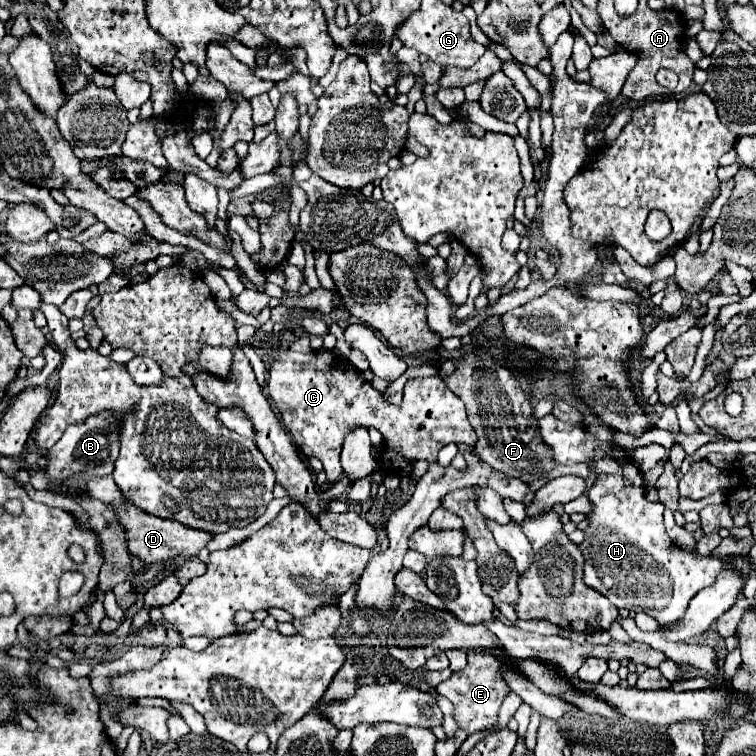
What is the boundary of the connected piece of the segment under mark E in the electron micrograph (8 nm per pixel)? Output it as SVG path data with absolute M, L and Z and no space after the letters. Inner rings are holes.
M468 651L468 665L462 671L452 673L452 677L440 683L436 689L440 695L448 697L454 703L456 707L454 719L458 727L464 729L468 735L482 731L486 727L492 727L496 723L496 713L504 697L510 693L508 683L500 679L500 663L496 661L496 657L488 653L476 653L476 651Z

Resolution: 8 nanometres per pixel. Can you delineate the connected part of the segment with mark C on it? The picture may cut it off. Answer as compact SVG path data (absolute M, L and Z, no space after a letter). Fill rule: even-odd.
M286 351L276 359L268 371L268 393L280 411L282 425L292 435L294 443L306 457L318 457L324 465L328 481L338 481L344 470L340 454L344 437L354 427L378 429L384 437L380 445L380 471L384 475L400 475L404 467L414 465L420 459L428 463L436 461L438 451L448 443L464 443L468 447L476 445L476 433L468 423L464 403L440 377L414 377L404 385L402 405L396 407L384 399L384 393L372 387L358 369L348 365L346 359L334 357L332 365L324 365L328 351L292 353ZM344 367L344 369L340 369ZM282 383L286 391L280 391Z

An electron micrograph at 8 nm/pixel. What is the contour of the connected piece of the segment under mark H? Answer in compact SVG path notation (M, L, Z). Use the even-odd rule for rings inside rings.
M554 415L540 419L540 435L546 445L552 445L554 461L560 465L588 463L588 467L594 467L598 473L588 491L594 511L590 515L586 539L580 545L586 559L584 581L588 587L606 595L618 609L644 611L656 617L662 627L668 627L684 617L690 599L700 589L710 587L716 581L728 555L702 557L696 549L684 551L674 545L662 523L664 505L646 499L642 473L622 449L610 449L610 429L602 425L586 425L590 435L584 435L582 429L582 423L564 423Z

